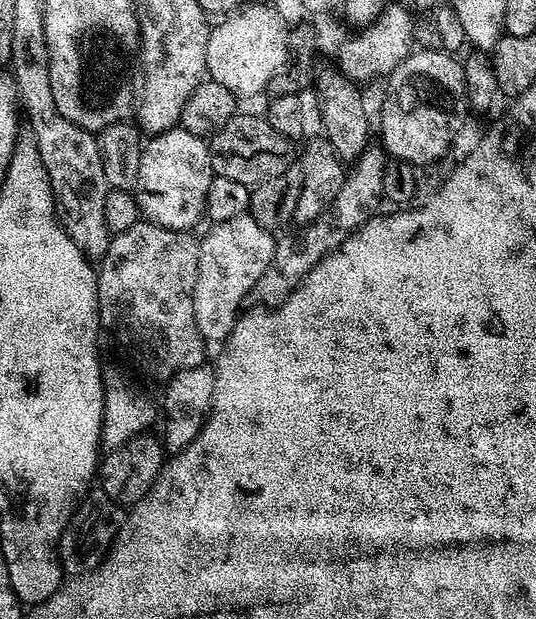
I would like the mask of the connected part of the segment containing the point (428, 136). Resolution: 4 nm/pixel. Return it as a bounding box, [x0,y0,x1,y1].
[380,49,468,167]

